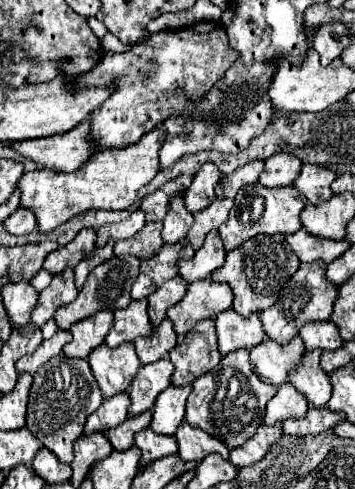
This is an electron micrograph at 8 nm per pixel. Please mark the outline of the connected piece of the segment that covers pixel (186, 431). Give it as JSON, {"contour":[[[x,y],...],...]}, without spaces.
{"contour":[[[182,423],[176,431],[178,455],[184,461],[202,461],[210,453],[218,453],[222,459],[228,459],[228,447],[220,439],[206,435],[200,427],[190,427],[190,423]]]}

